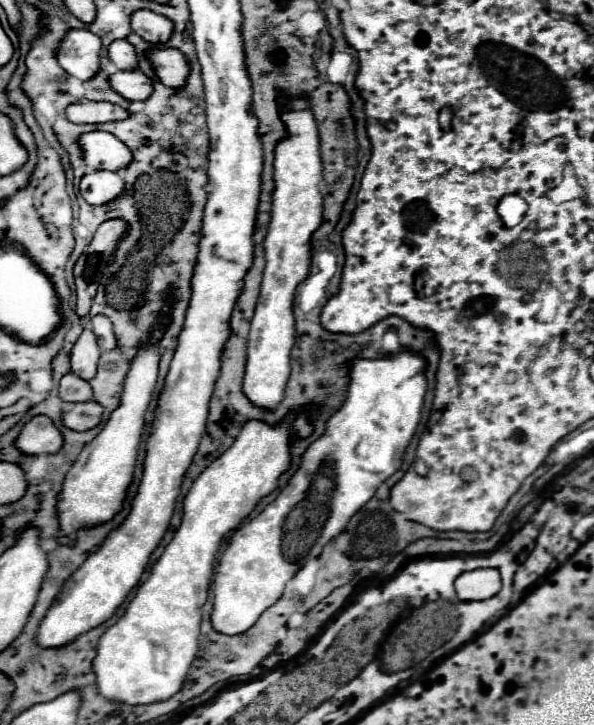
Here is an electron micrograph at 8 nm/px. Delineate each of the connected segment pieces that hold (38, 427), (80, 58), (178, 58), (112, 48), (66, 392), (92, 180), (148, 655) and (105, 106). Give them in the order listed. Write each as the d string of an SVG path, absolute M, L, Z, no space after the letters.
M37 415L31 421L27 421L15 441L15 447L25 455L57 453L61 445L63 445L63 437L59 429L45 415Z
M69 29L55 49L57 63L73 77L87 81L99 71L101 39L87 29Z
M153 45L149 49L149 61L153 65L155 75L159 81L171 89L179 89L185 85L187 75L189 75L189 63L185 55L179 49L173 47L157 47Z
M113 41L109 45L109 59L111 63L117 67L117 69L123 69L123 71L129 71L129 69L135 69L137 67L137 55L135 55L135 49L129 41Z
M67 373L59 383L59 397L69 403L81 403L81 401L89 401L93 397L93 391L87 381L83 381L73 373Z
M93 171L81 177L79 193L91 205L103 205L119 197L125 189L123 179L115 171Z
M311 407L289 413L277 425L249 421L243 425L235 443L195 479L185 495L181 525L171 543L151 567L149 579L137 587L137 595L129 601L127 613L99 639L93 669L103 697L141 705L165 701L181 689L197 655L203 605L221 539L237 529L259 499L277 487L279 475L289 469L291 435L311 435L311 413Z
M89 101L89 103L71 103L65 109L65 117L73 123L107 123L125 119L127 111L115 103Z

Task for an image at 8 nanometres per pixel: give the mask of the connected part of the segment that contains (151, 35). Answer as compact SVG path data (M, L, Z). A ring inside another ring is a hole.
M139 9L131 15L131 29L149 43L165 43L173 33L173 23L153 11Z

